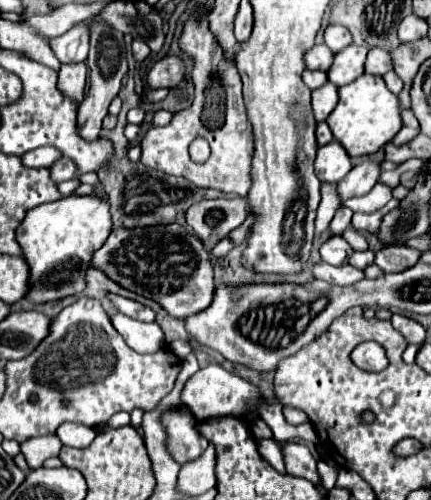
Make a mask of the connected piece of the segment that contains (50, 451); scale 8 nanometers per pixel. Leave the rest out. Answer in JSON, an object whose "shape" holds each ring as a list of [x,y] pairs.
{"shape":[[[54,434],[42,436],[42,438],[28,438],[26,442],[20,444],[20,450],[22,450],[22,454],[24,454],[26,464],[30,466],[30,470],[40,468],[46,458],[58,456],[60,448],[62,448],[62,442]]]}

